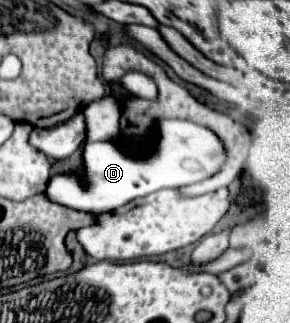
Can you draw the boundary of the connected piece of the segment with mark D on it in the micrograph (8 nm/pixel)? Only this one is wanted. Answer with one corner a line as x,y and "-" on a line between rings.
160,120
158,150
146,160
134,160
120,152
112,142
90,142
84,146
88,154
88,188
80,184
80,176
58,174
58,190
50,192
54,200
74,210
104,214
134,198
148,196
162,188
180,188
202,182
222,170
226,162
226,148
222,140
206,126
196,126
190,120

